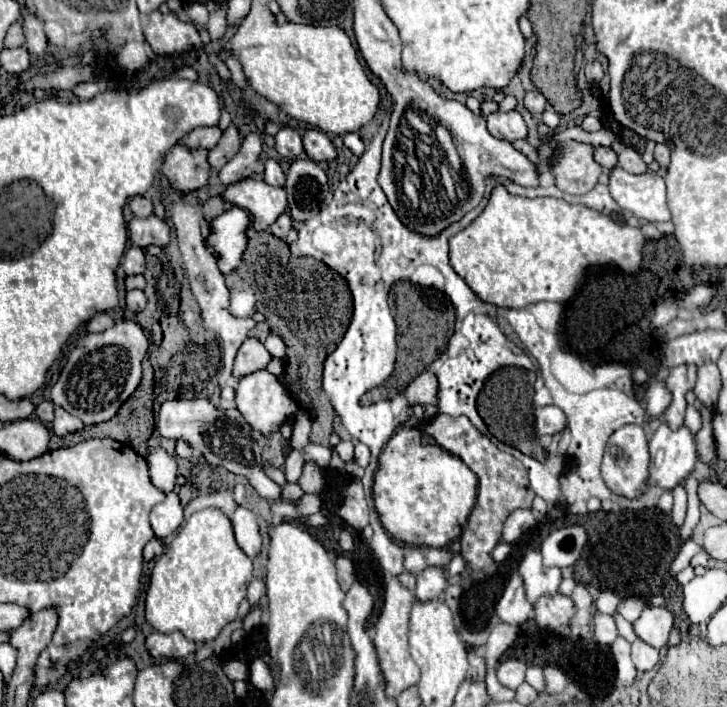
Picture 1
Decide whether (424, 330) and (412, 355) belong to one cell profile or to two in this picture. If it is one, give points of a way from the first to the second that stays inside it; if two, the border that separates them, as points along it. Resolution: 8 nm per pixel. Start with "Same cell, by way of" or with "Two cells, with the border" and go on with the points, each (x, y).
Same cell, by way of (422, 344)

